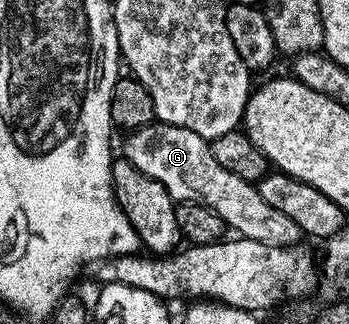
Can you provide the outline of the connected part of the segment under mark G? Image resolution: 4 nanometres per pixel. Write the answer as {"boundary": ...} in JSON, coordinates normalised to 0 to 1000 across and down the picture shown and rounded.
{"boundary":[[[444,377],[381,398],[364,420],[372,423],[352,438],[347,478],[390,512],[390,525],[424,537],[424,549],[447,549],[501,623],[547,617],[610,642],[650,707],[673,704],[685,731],[731,738],[734,747],[851,756],[868,738],[860,698],[848,698],[837,673],[802,660],[802,648],[768,636],[719,559],[676,549],[665,525],[642,525],[642,512],[619,500],[602,460],[605,435],[573,414],[527,389]]]}

